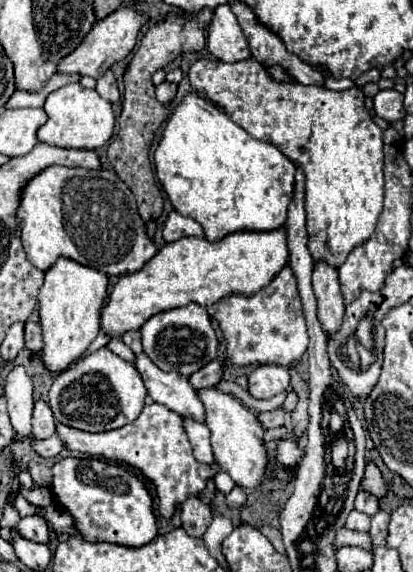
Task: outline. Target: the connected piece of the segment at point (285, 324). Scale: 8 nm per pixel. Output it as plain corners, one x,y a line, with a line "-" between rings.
283,268
269,286
261,288
251,298
229,296
209,306
209,316
219,322
227,342
227,354
235,366
247,364
279,364
289,366
297,362
307,350
309,336
301,312
301,298
297,296
297,282
291,268

